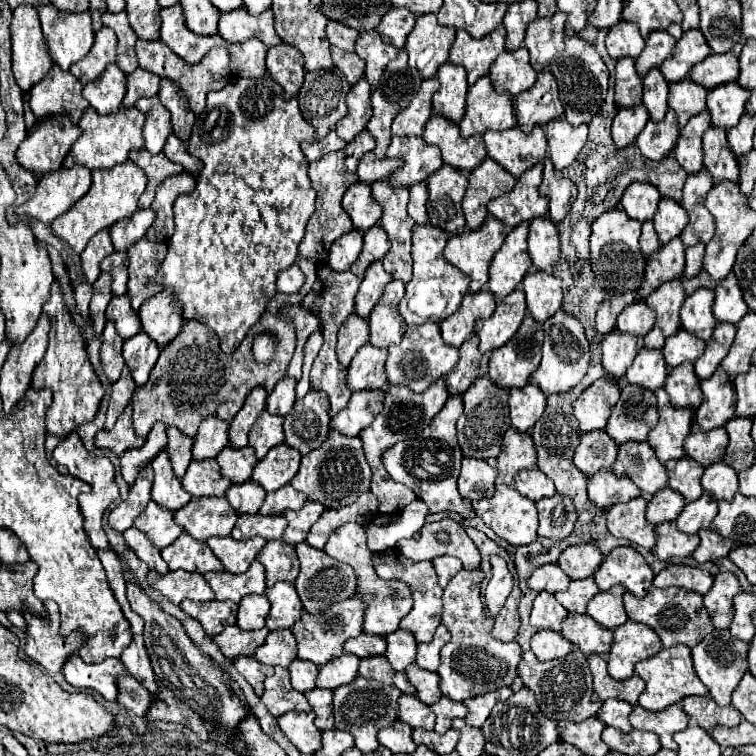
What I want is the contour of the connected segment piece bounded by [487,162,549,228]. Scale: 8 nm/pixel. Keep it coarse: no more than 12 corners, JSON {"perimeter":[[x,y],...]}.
{"perimeter":[[543,162],[521,174],[513,190],[489,202],[489,214],[515,228],[547,216],[537,192]]}

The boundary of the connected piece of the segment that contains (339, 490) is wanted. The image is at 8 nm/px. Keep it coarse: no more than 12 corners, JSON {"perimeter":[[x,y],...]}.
{"perimeter":[[331,432],[291,486],[325,508],[369,490],[361,440]]}

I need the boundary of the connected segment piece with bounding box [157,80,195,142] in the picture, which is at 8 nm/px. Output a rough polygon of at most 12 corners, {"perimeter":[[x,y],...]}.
{"perimeter":[[173,82],[157,96],[171,114],[173,134],[187,142],[195,116]]}

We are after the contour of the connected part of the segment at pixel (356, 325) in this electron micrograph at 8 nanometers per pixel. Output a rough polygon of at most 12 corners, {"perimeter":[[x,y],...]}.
{"perimeter":[[351,314],[339,328],[337,358],[349,366],[369,342],[367,320]]}

